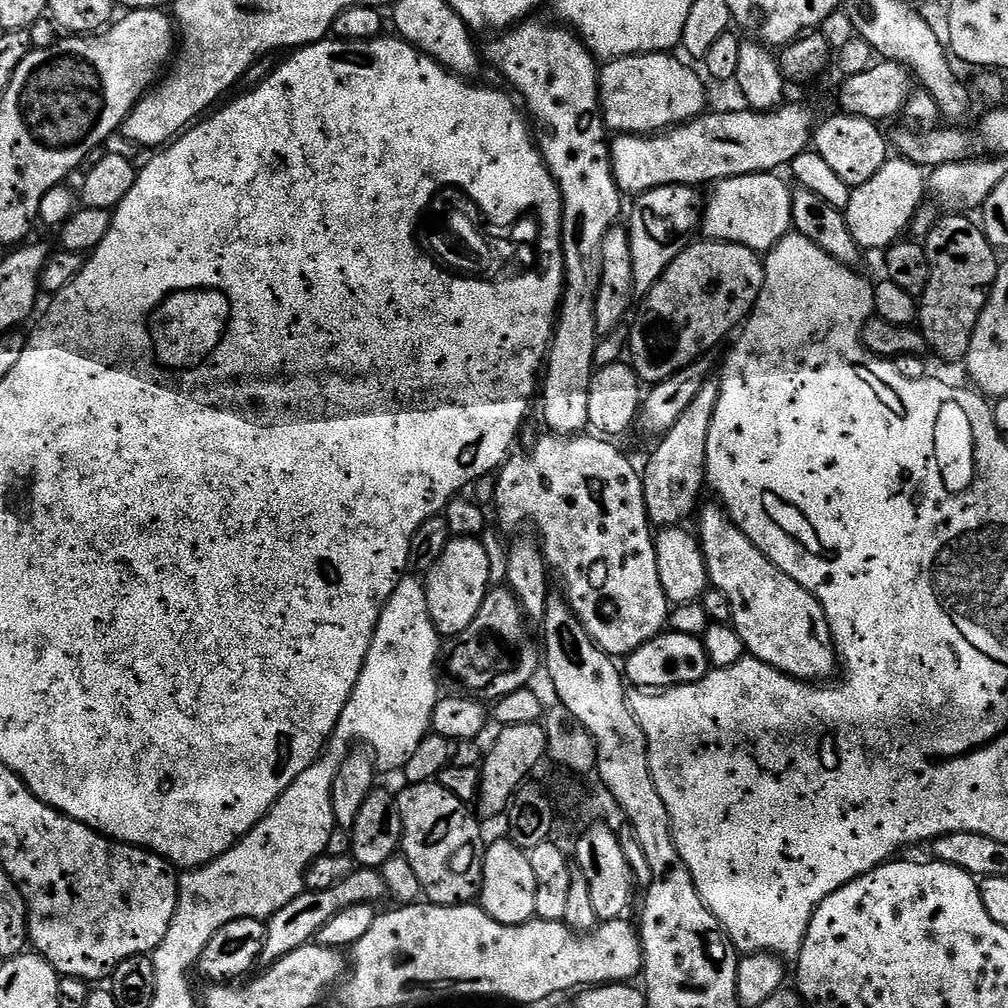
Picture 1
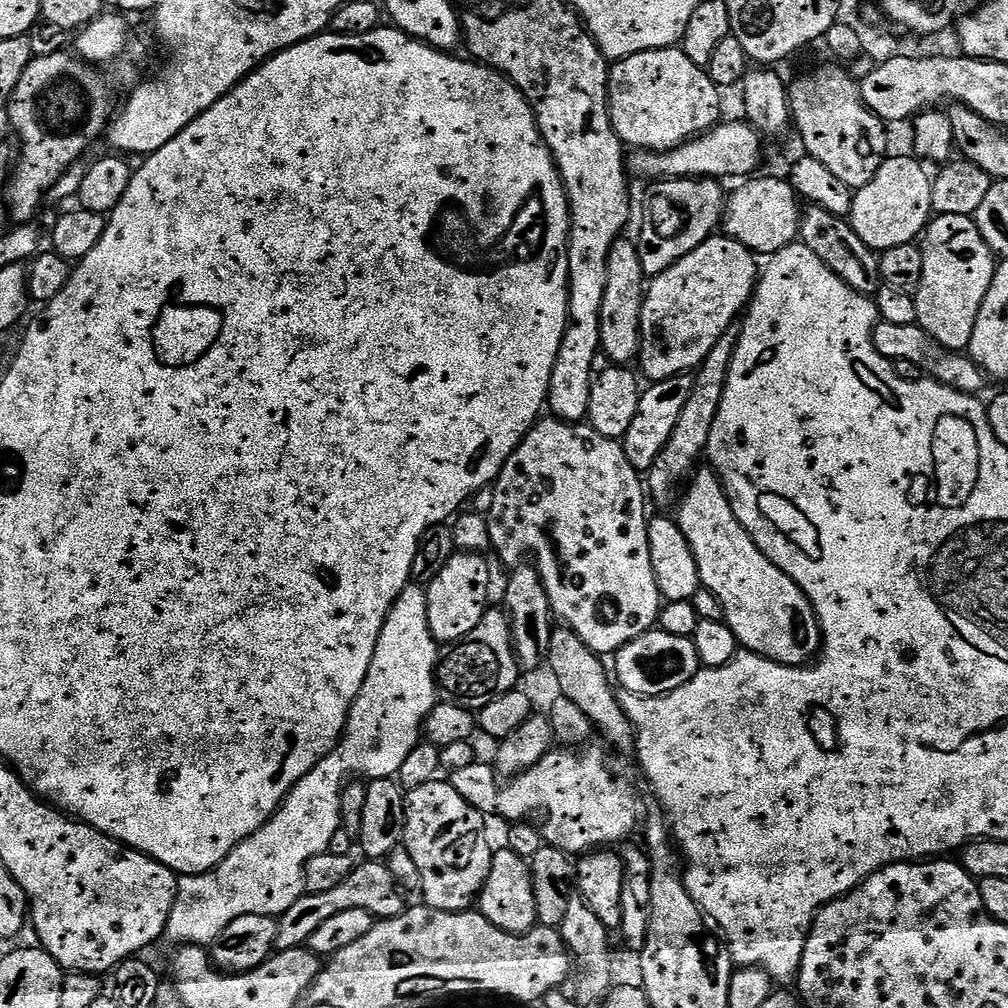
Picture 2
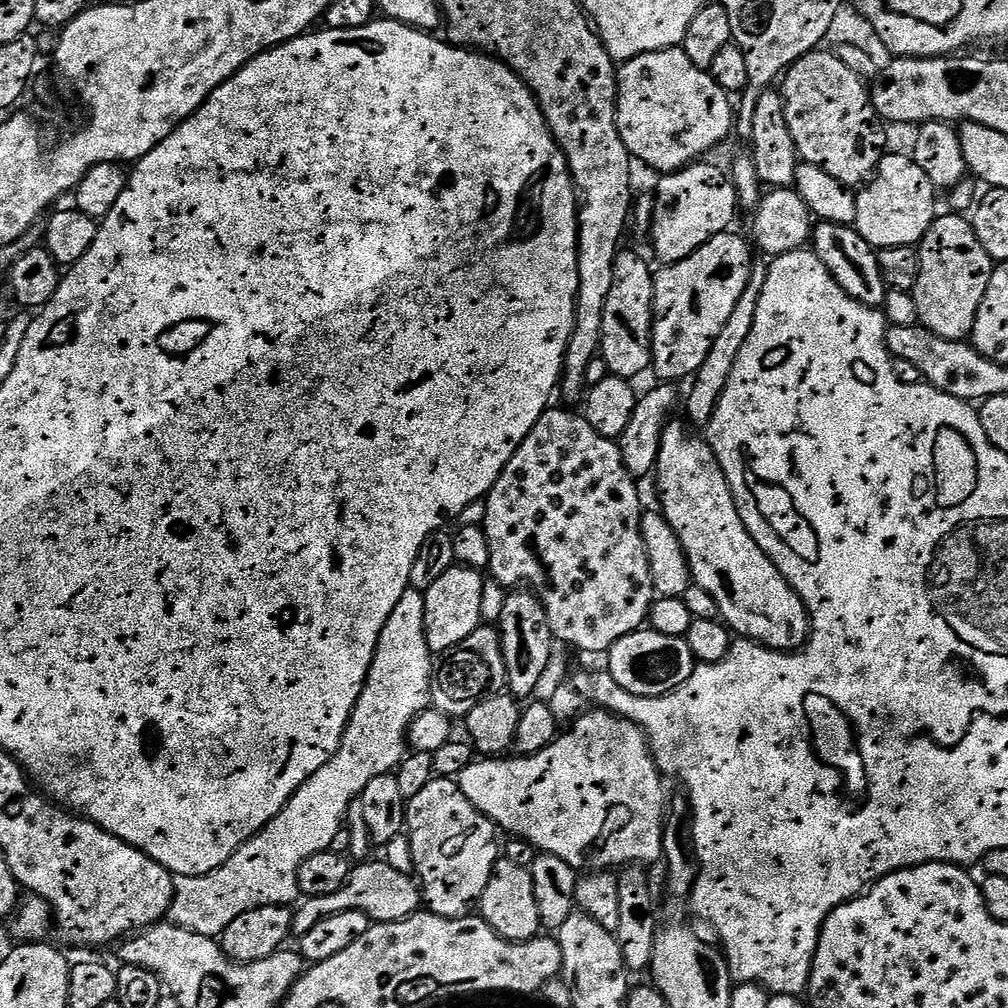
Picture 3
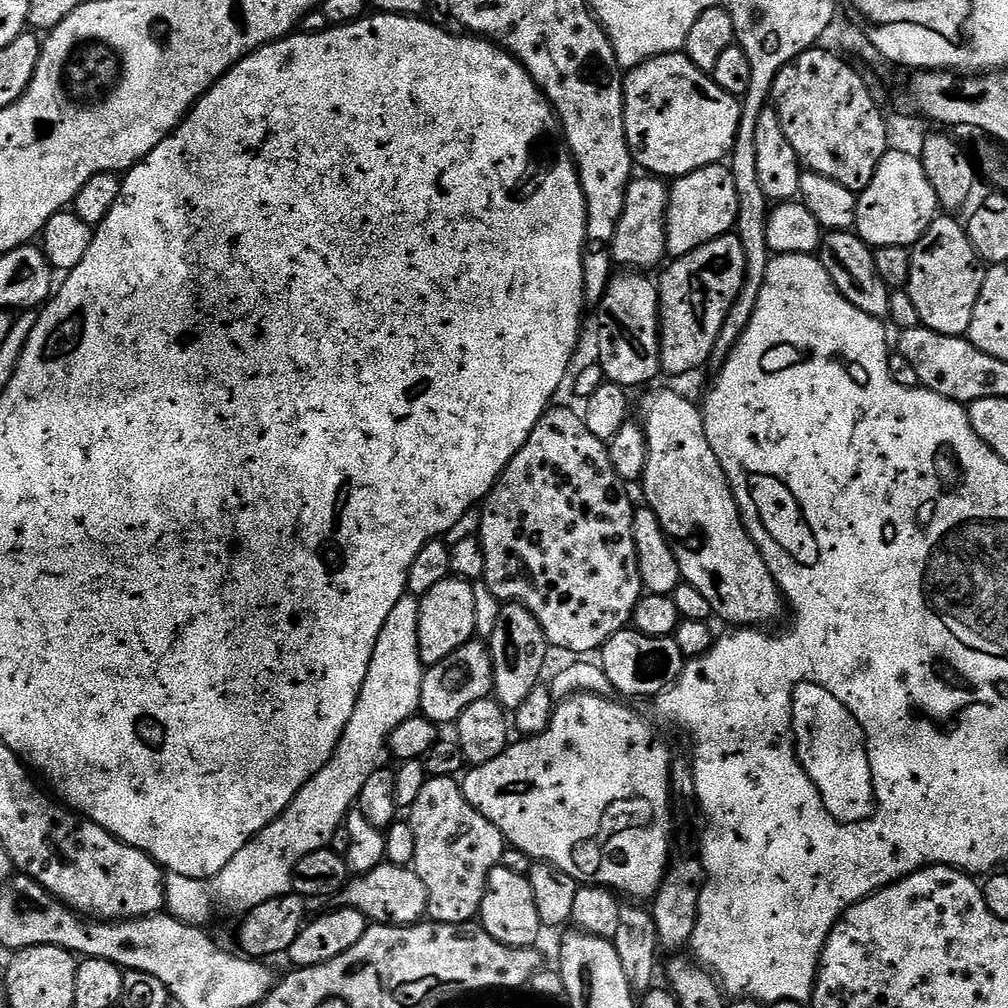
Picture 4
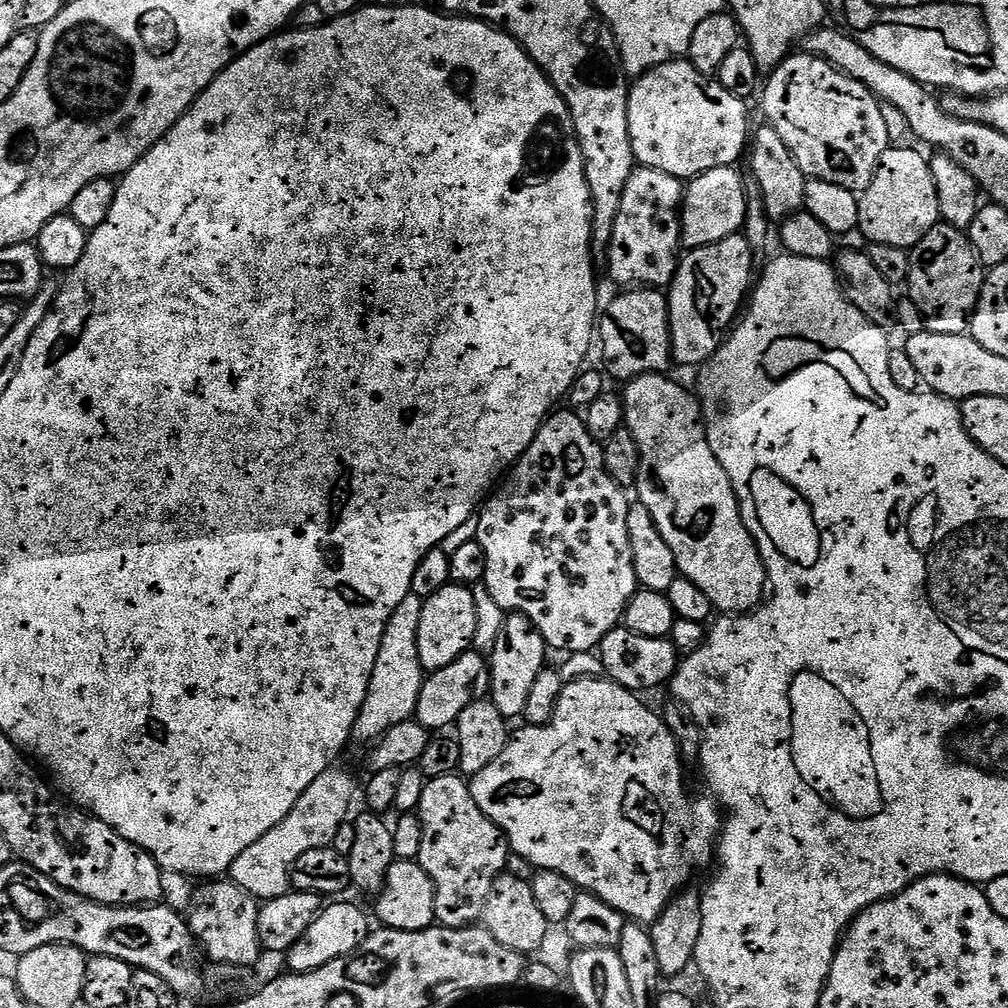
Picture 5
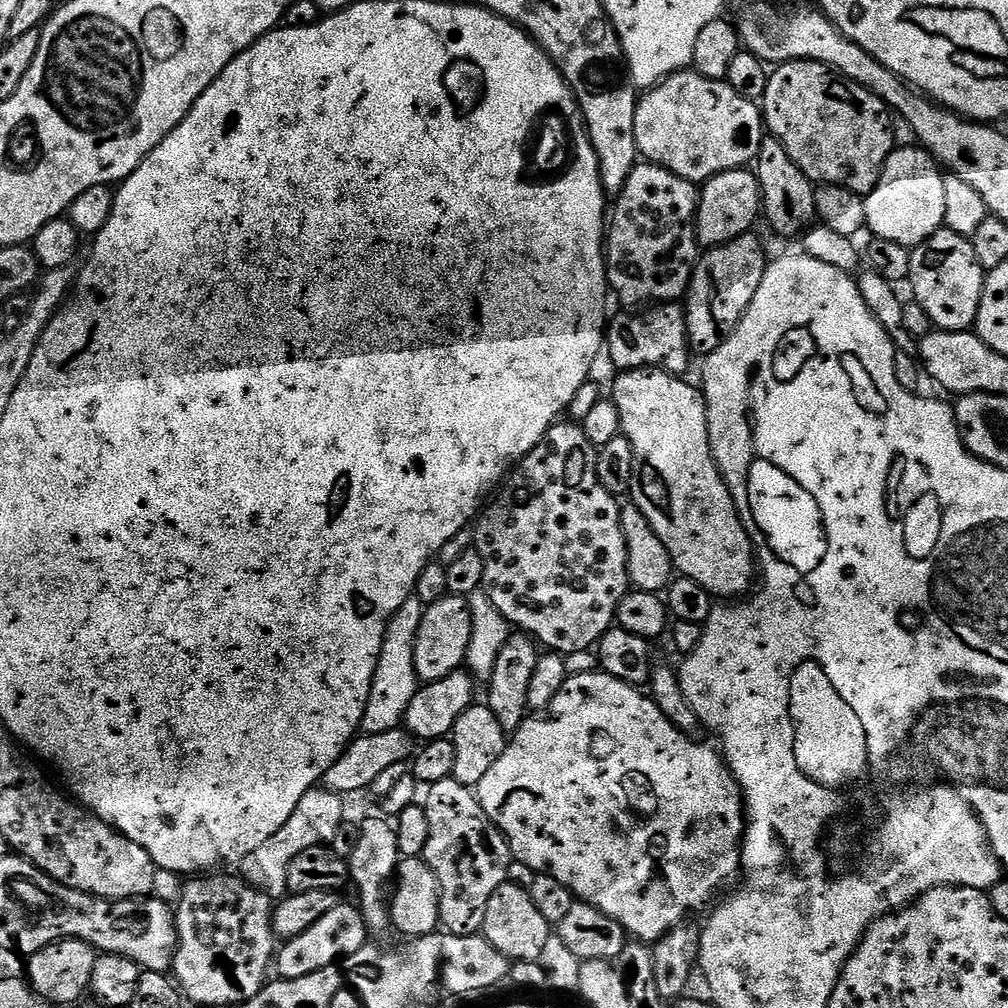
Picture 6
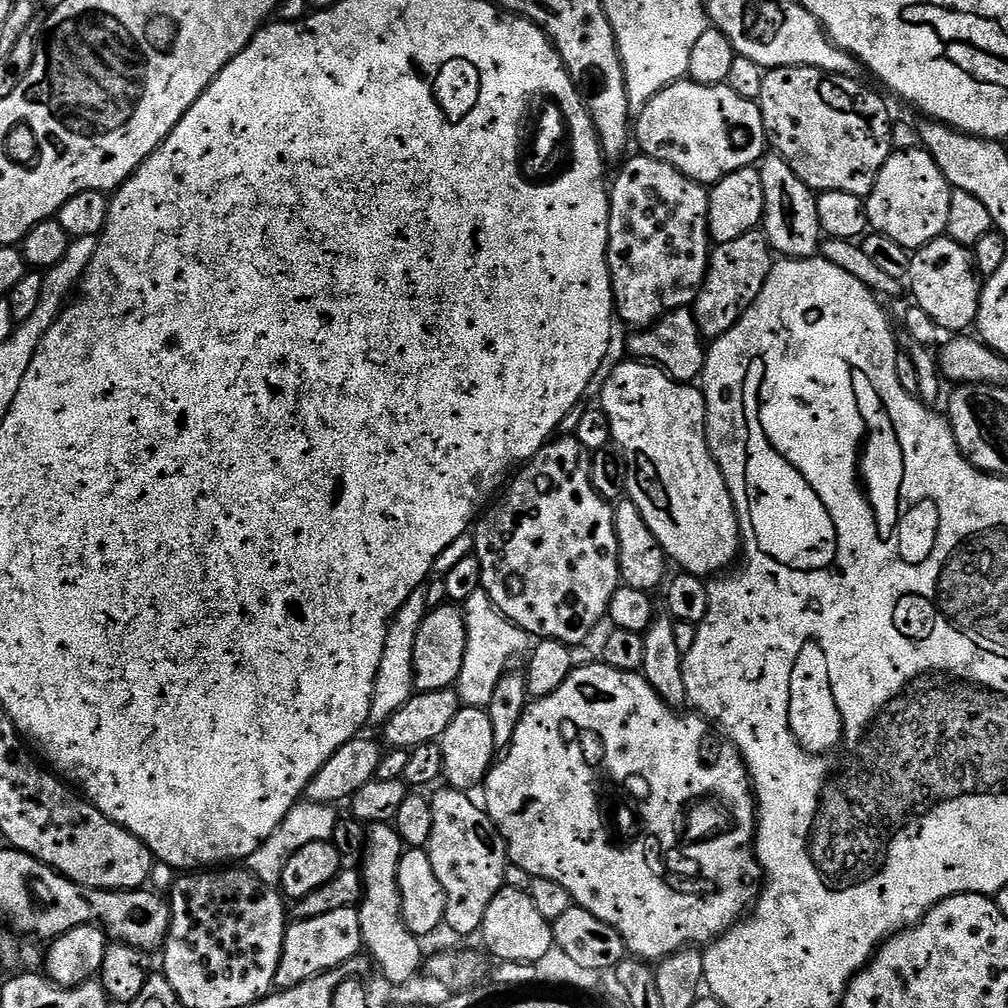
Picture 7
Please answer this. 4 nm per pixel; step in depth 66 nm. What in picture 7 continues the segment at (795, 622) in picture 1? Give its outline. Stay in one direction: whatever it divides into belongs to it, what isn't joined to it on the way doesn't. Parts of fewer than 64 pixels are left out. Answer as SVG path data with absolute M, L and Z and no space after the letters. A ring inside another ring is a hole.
M635 358L625 361L608 377L603 377L604 389L598 404L610 422L612 444L623 452L628 467L627 499L642 510L646 526L654 530L654 538L658 538L669 561L680 567L677 569L689 576L715 577L737 563L742 552L742 537L732 492L708 445L708 407L704 393L691 383L672 379L663 368L654 364Z

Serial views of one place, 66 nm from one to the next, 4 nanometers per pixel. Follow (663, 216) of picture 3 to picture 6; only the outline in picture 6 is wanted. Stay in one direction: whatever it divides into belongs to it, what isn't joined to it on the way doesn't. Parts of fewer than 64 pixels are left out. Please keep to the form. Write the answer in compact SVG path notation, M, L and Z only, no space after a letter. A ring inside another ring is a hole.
M744 168L712 177L699 189L700 204L696 208L696 238L705 249L718 248L739 236L747 236L762 216L760 184L756 173Z

